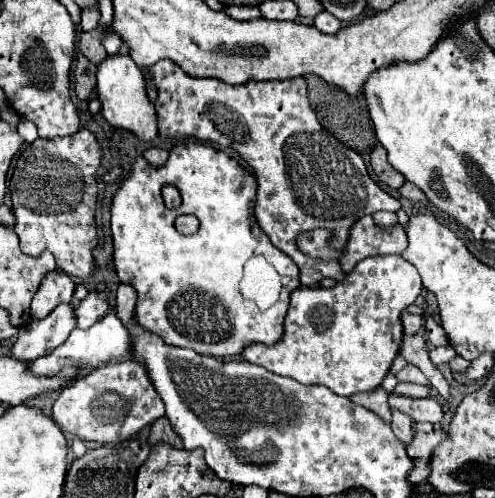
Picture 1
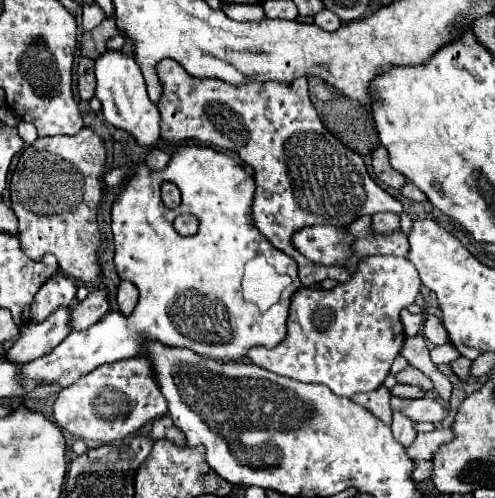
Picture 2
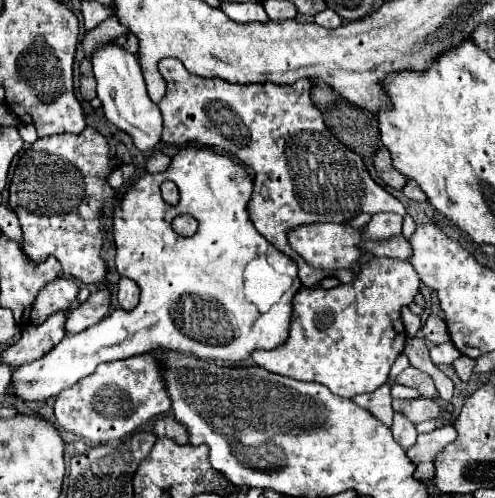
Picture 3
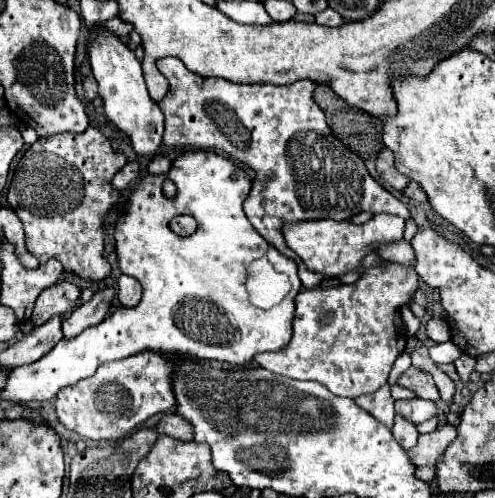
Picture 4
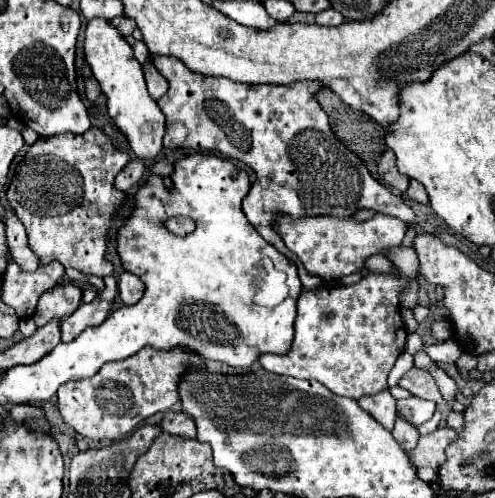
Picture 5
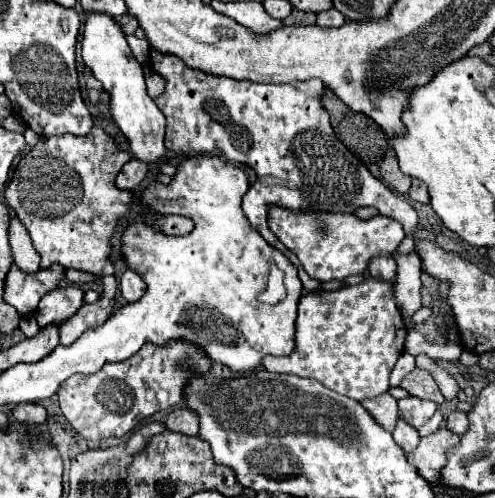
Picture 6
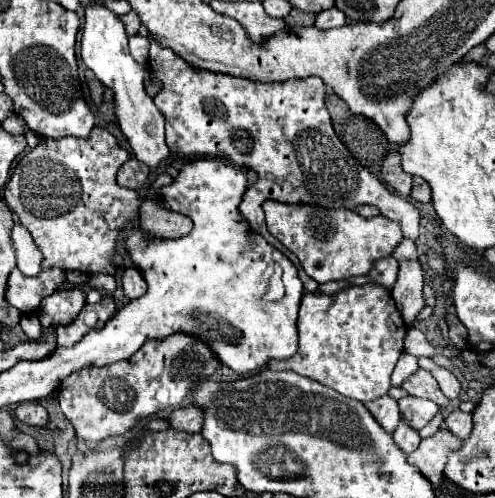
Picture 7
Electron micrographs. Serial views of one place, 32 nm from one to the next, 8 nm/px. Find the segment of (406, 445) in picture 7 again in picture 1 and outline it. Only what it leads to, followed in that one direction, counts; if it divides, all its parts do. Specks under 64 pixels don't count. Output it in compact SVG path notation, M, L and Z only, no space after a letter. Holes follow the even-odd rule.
M392 410L392 432L396 434L396 438L402 444L410 444L414 438L414 430L412 430L412 420L408 416L404 416L402 412Z

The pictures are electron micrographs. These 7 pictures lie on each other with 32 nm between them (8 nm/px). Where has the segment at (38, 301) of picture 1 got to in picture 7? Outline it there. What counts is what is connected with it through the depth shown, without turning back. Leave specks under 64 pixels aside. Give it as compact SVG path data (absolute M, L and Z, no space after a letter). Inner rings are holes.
M82 290L54 292L46 300L42 300L40 310L38 310L38 318L44 328L68 326L80 314L84 304L86 304L86 294Z

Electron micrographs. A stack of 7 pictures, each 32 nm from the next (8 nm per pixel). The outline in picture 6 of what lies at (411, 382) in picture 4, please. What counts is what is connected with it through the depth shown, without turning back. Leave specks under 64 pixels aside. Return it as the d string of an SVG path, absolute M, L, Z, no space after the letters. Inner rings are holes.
M420 368L412 370L412 372L400 382L400 386L402 386L404 390L408 390L410 396L426 398L426 400L432 400L432 402L436 402L436 404L444 404L444 402L446 402L446 398L444 398L442 392L438 390L436 380L434 380L434 378L430 376L430 372L426 372L426 370L420 370Z

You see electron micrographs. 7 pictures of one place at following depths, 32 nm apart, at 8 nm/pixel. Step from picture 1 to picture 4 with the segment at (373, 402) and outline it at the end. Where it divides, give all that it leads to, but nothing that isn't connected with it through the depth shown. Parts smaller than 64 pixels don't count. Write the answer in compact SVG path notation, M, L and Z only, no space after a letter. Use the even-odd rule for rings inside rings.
M386 384L384 388L380 388L380 392L368 394L368 396L358 396L356 404L360 408L364 408L366 412L370 412L378 422L382 422L386 428L394 426L394 398L390 396L390 386Z

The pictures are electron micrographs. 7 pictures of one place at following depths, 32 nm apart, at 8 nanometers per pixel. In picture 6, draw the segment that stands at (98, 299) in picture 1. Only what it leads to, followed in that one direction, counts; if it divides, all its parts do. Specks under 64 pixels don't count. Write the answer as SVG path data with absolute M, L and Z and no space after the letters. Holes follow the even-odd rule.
M102 296L98 302L94 304L84 304L80 308L80 312L76 316L72 316L72 320L68 320L68 324L62 324L62 344L70 346L74 344L88 328L96 328L102 326L110 314L112 314L112 298Z

